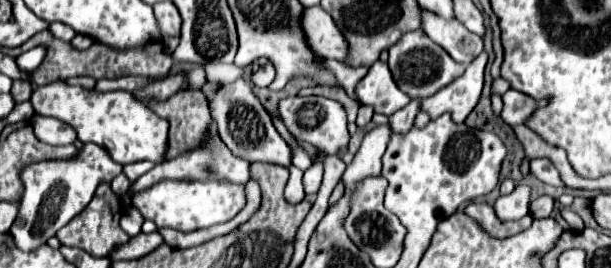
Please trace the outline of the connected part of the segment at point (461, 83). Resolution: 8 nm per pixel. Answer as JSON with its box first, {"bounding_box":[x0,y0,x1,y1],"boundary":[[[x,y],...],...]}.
{"bounding_box":[421,51,489,123],"boundary":[[[483,51],[461,75],[461,79],[455,79],[449,87],[437,91],[437,95],[431,95],[423,99],[421,107],[431,115],[431,119],[437,119],[437,115],[451,113],[457,123],[465,123],[469,113],[477,107],[483,91],[483,75],[489,55]]]}

